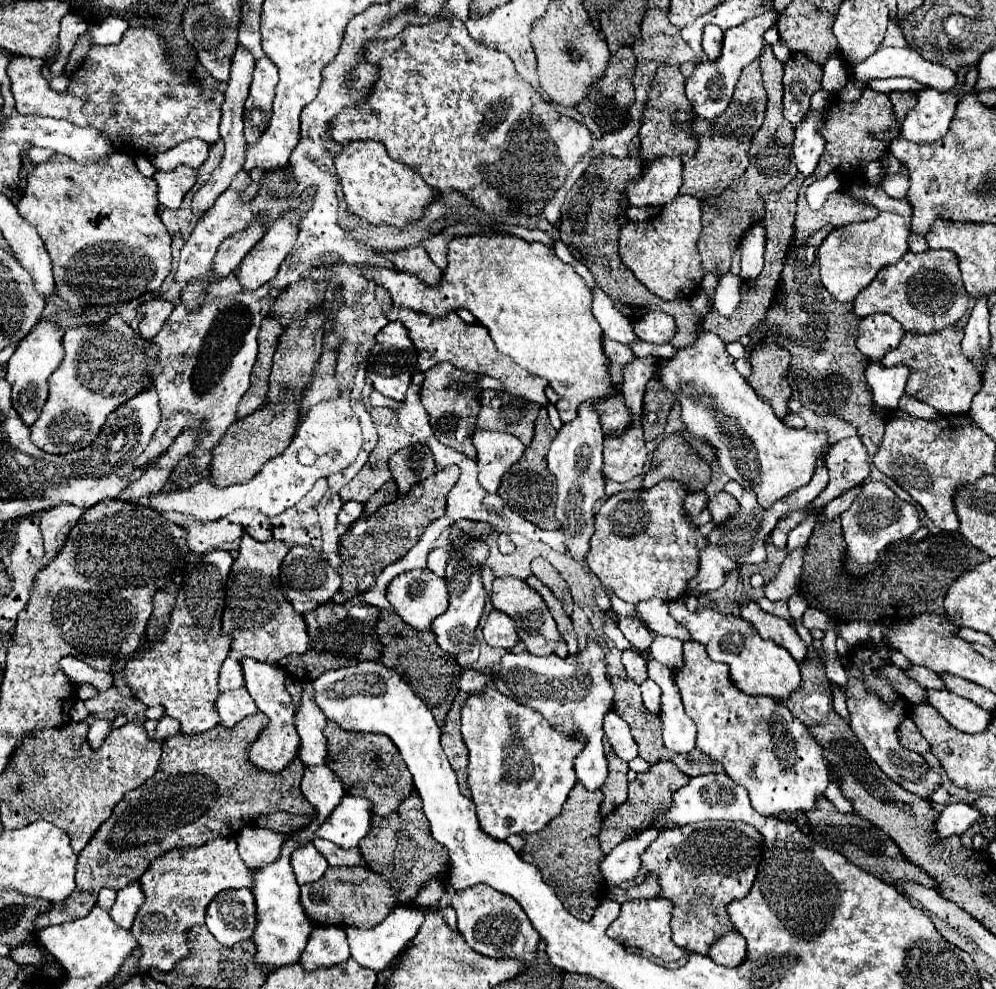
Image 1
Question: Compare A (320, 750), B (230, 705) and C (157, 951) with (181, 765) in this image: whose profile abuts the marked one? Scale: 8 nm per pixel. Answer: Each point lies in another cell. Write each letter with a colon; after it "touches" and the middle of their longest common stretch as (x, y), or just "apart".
A: touches (301, 761)
B: touches (235, 723)
C: touches (183, 847)

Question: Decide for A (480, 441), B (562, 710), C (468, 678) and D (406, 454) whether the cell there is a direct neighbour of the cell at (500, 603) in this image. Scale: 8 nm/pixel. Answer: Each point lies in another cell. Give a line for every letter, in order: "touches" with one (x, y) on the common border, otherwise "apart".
A: apart
B: touches (547, 655)
C: apart
D: apart

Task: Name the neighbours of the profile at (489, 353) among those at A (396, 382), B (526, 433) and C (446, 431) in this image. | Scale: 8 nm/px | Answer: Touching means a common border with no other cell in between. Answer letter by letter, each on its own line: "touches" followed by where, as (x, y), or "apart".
A: touches (409, 338)
B: touches (520, 398)
C: touches (454, 367)

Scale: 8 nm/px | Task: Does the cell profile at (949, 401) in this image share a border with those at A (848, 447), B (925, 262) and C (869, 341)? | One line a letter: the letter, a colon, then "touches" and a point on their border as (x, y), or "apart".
A: apart
B: touches (931, 331)
C: touches (894, 348)

